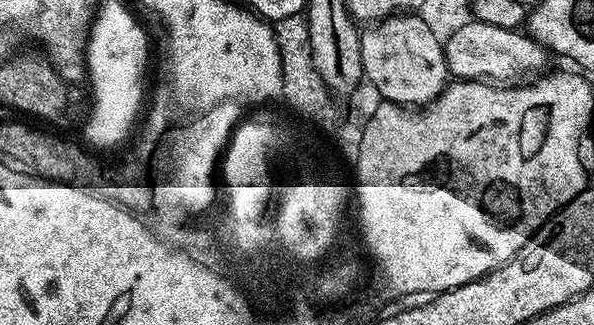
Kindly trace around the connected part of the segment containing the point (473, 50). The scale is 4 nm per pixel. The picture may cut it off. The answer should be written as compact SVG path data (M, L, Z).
M471 18L443 41L448 71L461 80L482 80L501 86L536 78L549 67L550 53L537 40L517 29L503 29Z

